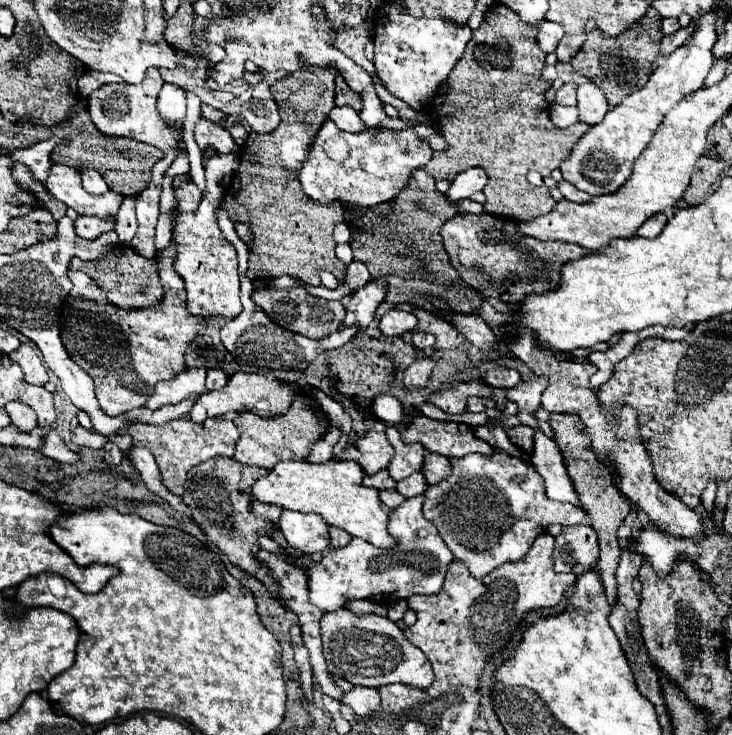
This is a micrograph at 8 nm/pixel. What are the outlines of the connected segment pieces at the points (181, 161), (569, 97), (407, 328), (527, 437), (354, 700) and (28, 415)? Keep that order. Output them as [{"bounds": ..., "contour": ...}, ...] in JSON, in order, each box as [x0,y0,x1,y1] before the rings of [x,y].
[{"bounds":[166,151,190,175],"contour":[[[178,151],[174,163],[170,165],[170,169],[166,173],[176,173],[176,175],[182,175],[182,173],[188,173],[190,167],[188,167],[188,151]]]},{"bounds":[556,83,576,107],"contour":[[[566,83],[558,89],[556,93],[556,103],[558,105],[564,105],[564,107],[572,107],[576,105],[576,83]]]},{"bounds":[380,307,418,335],"contour":[[[392,307],[382,319],[380,319],[380,331],[384,335],[404,335],[404,333],[410,333],[414,331],[418,325],[418,319],[414,313],[410,311],[402,311],[398,307]]]},{"bounds":[506,425,534,451],"contour":[[[516,425],[516,427],[510,427],[510,429],[506,429],[506,433],[508,433],[508,437],[510,437],[510,441],[514,443],[514,445],[518,445],[520,449],[524,449],[524,451],[532,451],[532,445],[534,445],[534,441],[532,441],[532,435],[534,435],[534,431],[528,427],[528,425]]]},{"bounds":[342,687,380,715],"contour":[[[354,687],[352,691],[348,691],[342,699],[346,705],[350,705],[354,709],[356,715],[374,715],[378,711],[380,705],[380,697],[376,689],[370,687]]]},{"bounds":[4,401,36,431],"contour":[[[10,401],[10,405],[6,405],[4,409],[10,415],[12,425],[16,425],[20,431],[32,431],[36,427],[34,409],[30,409],[28,405],[22,405],[18,401]]]}]

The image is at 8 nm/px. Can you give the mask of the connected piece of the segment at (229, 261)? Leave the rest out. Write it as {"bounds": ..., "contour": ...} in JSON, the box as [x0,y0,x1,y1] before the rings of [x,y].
{"bounds":[174,155,242,317],"contour":[[[220,155],[205,166],[206,193],[202,195],[200,207],[194,213],[182,213],[174,229],[174,241],[178,243],[178,257],[174,267],[186,281],[188,311],[202,317],[236,317],[242,311],[240,305],[240,279],[236,249],[218,226],[216,208],[224,197],[225,190],[218,182],[225,175],[232,175],[238,167],[238,155]]]}

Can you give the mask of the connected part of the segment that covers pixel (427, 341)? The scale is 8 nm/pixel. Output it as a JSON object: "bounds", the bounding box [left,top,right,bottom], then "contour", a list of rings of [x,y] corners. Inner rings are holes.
{"bounds":[412,331,436,349],"contour":[[[414,331],[412,333],[412,343],[414,343],[414,347],[416,349],[432,349],[434,347],[434,343],[436,343],[436,337],[434,335],[430,335],[430,333],[422,333],[422,331]]]}

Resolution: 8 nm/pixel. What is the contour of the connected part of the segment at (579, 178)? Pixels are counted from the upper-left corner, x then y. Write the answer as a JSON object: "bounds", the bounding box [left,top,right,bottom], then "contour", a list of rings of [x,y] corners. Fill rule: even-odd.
{"bounds":[562,3,716,195],"contour":[[[712,3],[702,7],[698,13],[692,13],[692,19],[696,19],[696,29],[690,35],[690,39],[680,45],[674,53],[670,53],[664,61],[656,65],[652,71],[648,83],[622,99],[614,109],[610,109],[602,123],[594,125],[578,145],[574,145],[570,157],[562,165],[564,179],[576,185],[580,191],[590,195],[604,195],[616,191],[632,173],[634,161],[642,155],[642,151],[650,145],[650,139],[654,137],[658,125],[666,117],[666,113],[682,99],[686,99],[690,93],[698,91],[714,65],[712,47],[716,43],[716,13],[710,11]]]}

